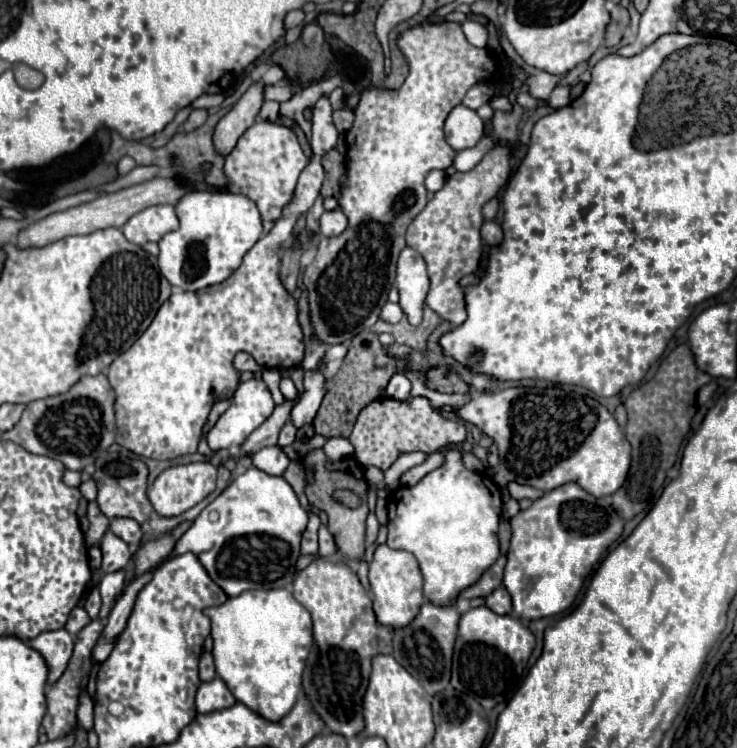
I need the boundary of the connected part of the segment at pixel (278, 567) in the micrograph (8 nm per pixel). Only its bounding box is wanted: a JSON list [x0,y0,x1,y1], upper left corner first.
[174,468,308,596]

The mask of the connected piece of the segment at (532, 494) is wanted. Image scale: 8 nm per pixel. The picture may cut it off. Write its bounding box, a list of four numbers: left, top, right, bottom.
[508,482,544,500]

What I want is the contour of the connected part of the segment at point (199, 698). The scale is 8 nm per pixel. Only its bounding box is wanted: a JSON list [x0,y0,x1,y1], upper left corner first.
[196,676,236,714]

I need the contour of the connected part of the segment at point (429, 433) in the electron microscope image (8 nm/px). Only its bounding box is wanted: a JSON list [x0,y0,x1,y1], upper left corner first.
[348,396,466,470]

